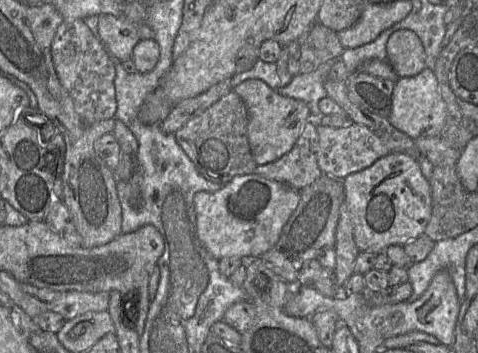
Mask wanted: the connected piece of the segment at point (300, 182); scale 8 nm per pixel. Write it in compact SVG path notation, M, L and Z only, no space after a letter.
M308 121L304 125L293 148L288 153L274 162L257 166L254 173L267 179L285 183L290 187L301 191L322 175L322 171L317 162L318 152L319 138L317 134L317 124Z

